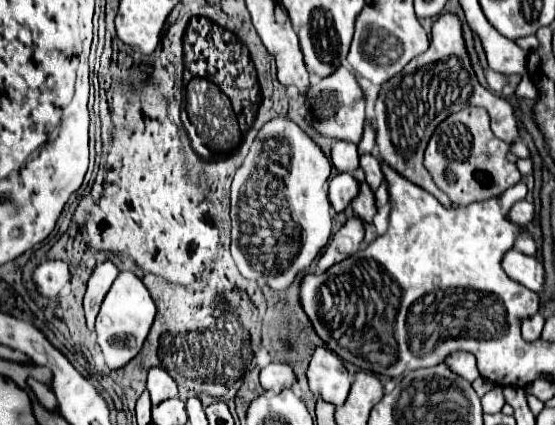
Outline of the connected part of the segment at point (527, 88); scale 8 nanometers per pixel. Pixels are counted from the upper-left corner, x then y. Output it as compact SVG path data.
M529 73L523 75L523 79L520 81L516 89L516 95L523 98L536 98L538 95L538 90L532 81Z

